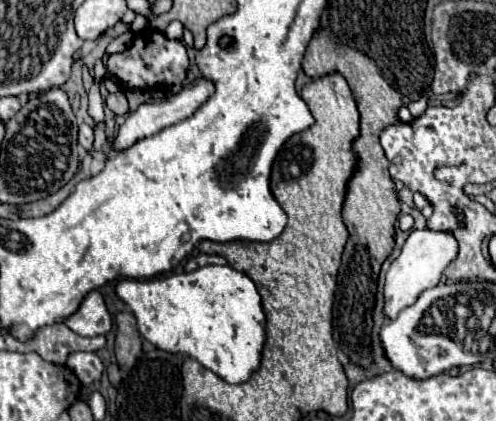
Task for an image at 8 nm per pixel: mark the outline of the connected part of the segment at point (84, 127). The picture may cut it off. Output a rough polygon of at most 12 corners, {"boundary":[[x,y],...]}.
{"boundary":[[80,122],[80,144],[92,150],[94,128]]}

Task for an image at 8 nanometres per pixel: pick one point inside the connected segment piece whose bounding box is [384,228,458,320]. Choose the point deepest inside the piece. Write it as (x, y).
(427, 253)

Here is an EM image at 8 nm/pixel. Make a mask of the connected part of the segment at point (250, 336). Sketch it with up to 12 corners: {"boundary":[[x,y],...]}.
{"boundary":[[230,266],[120,280],[138,332],[230,384],[260,368],[266,314]]}

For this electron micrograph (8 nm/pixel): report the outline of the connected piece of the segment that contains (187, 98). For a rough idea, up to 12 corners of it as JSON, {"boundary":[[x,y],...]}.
{"boundary":[[208,78],[160,102],[140,104],[114,138],[116,150],[190,118],[212,94]]}

